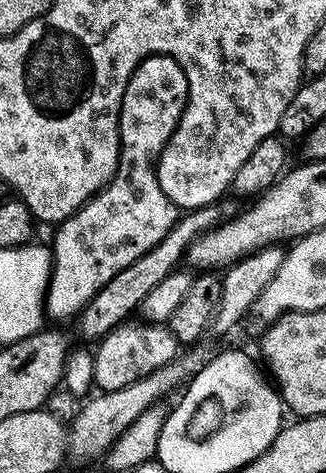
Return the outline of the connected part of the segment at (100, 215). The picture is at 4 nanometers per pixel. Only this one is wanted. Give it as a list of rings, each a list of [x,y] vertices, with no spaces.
[[[160,54],[148,56],[140,61],[126,85],[122,97],[122,111],[119,113],[120,159],[112,181],[87,201],[74,215],[55,226],[56,238],[50,241],[52,251],[52,278],[48,281],[48,293],[44,297],[44,307],[49,318],[68,321],[79,318],[84,305],[118,271],[126,271],[134,259],[142,259],[150,247],[158,247],[166,233],[180,220],[182,213],[170,200],[158,183],[155,165],[162,150],[181,121],[182,110],[186,107],[189,94],[187,79],[182,67],[169,56]]]

